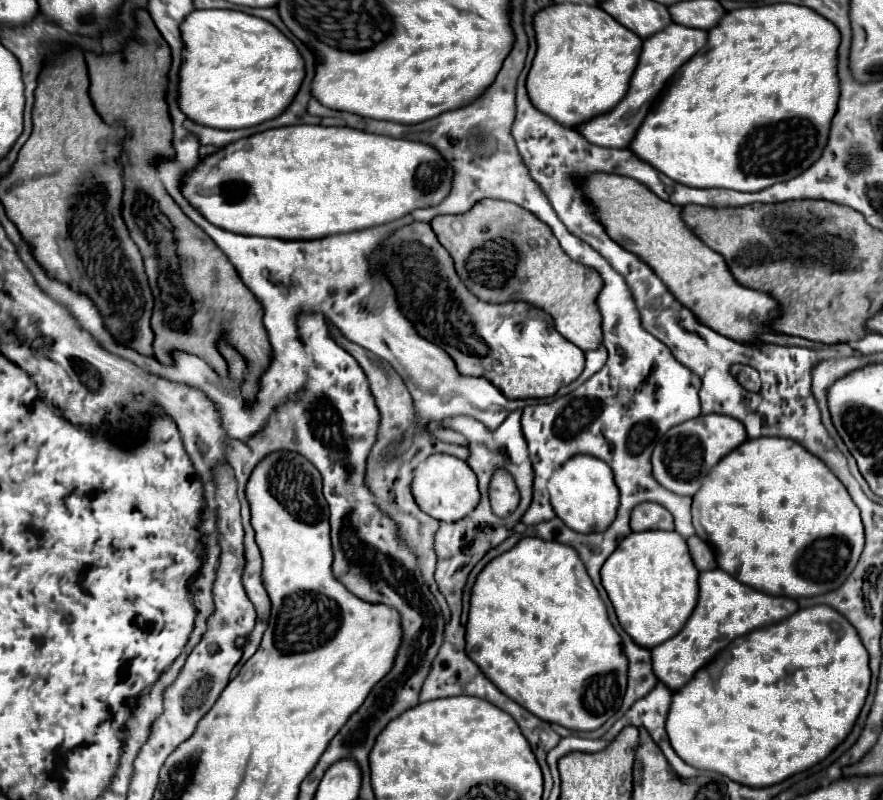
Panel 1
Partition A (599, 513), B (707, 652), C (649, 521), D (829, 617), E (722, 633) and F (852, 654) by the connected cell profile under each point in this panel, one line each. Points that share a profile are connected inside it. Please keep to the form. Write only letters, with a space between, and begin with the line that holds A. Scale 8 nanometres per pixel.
A
B E
C
D F

